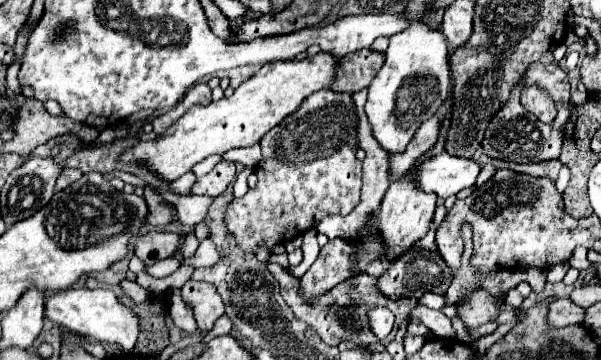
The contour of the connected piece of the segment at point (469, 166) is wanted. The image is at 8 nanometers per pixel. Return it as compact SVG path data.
M440 152L416 166L414 180L422 192L434 192L438 198L446 200L448 196L470 188L476 182L478 174L478 162Z

